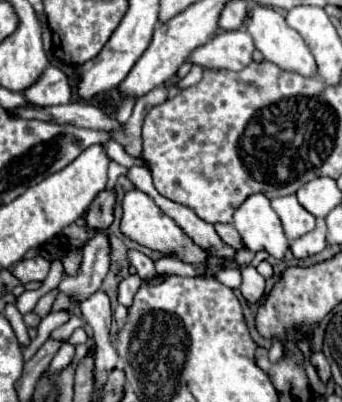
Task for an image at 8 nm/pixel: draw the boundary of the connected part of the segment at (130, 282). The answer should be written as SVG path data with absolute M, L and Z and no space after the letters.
M131 275L119 283L119 303L127 309L133 305L133 297L141 287L141 279L137 275Z

